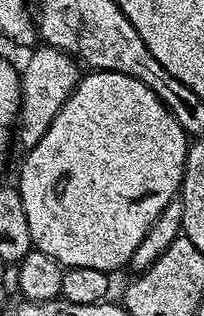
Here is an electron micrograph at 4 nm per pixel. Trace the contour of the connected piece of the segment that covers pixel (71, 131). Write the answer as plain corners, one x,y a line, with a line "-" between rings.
86,72
47,127
47,135
24,154
19,188
33,248
51,255
65,269
95,267
95,271
112,274
120,265
128,266
151,223
180,194
188,150
185,129
151,87
131,75

